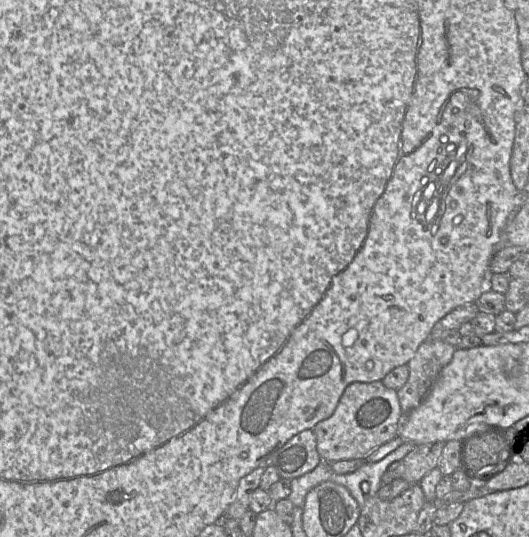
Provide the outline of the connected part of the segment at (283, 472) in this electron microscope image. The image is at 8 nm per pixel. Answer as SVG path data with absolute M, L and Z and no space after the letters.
M312 429L301 431L289 439L268 460L280 478L292 480L300 477L321 463L316 435Z

